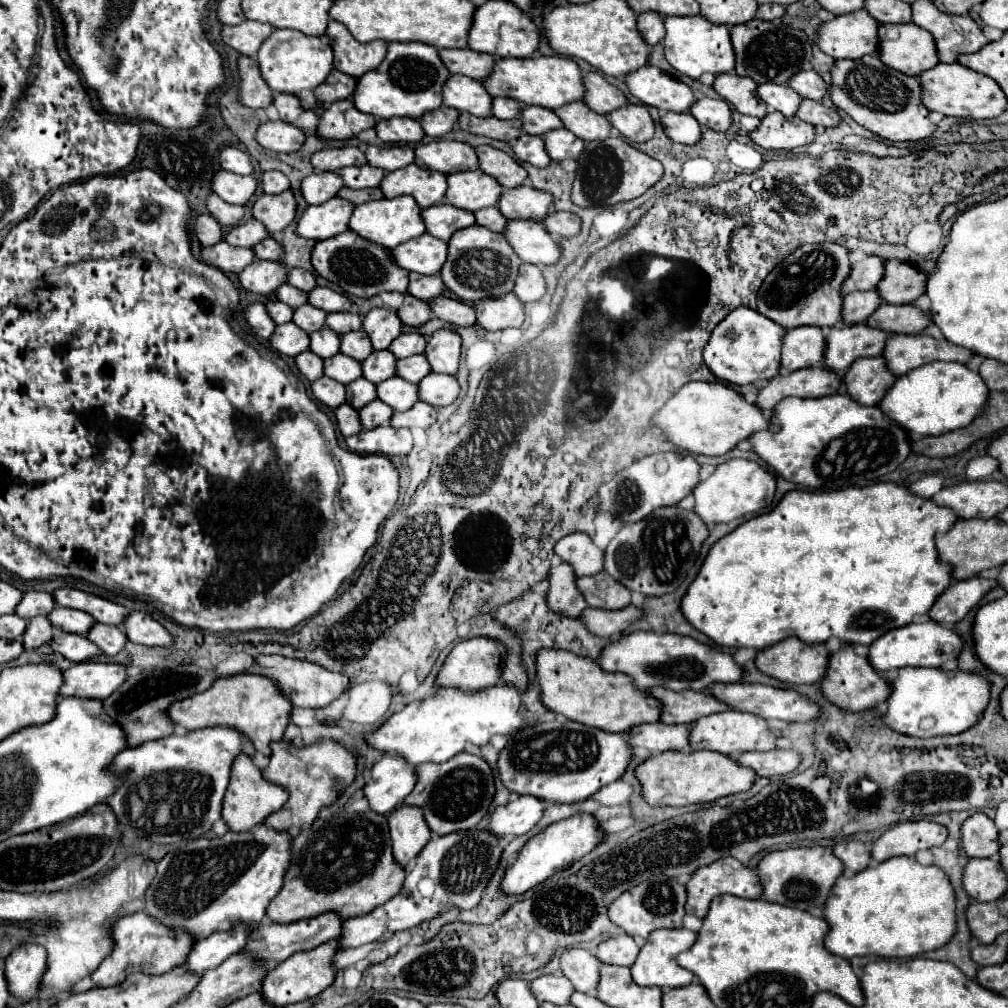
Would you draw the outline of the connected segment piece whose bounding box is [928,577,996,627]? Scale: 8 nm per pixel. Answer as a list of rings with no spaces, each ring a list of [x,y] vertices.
[[[972,577],[968,581],[954,581],[932,605],[932,609],[928,611],[928,617],[944,627],[952,627],[954,623],[958,623],[972,607],[976,607],[980,603],[980,599],[996,585],[996,581],[988,581]]]

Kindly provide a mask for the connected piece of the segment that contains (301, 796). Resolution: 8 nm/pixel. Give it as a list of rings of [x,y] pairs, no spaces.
[[[320,739],[314,745],[304,749],[296,749],[284,741],[272,743],[272,755],[268,767],[262,771],[262,777],[274,785],[280,785],[288,791],[288,801],[276,813],[264,819],[266,827],[274,831],[294,831],[310,825],[318,811],[326,805],[332,805],[338,793],[354,781],[356,775],[356,759],[334,739]]]

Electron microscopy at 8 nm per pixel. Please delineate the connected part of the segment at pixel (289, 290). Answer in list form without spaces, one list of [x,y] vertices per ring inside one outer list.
[[[282,285],[278,291],[276,291],[276,297],[280,299],[280,301],[284,301],[284,303],[288,303],[292,309],[296,309],[296,307],[300,307],[300,305],[304,305],[306,301],[308,301],[308,293],[306,291],[300,291],[300,289],[296,289],[296,287],[292,287],[292,285]]]

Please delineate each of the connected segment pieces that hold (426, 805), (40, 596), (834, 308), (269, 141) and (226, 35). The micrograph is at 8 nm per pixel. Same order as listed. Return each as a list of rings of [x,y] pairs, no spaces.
[[[458,753],[446,763],[420,763],[416,765],[416,777],[416,787],[402,805],[420,807],[432,835],[444,837],[454,831],[474,829],[488,815],[494,797],[494,771],[482,757]]]
[[[28,591],[20,605],[16,607],[16,615],[24,619],[32,619],[36,615],[50,615],[50,611],[56,607],[52,593],[40,593],[40,591]]]
[[[818,243],[798,247],[764,279],[758,291],[758,313],[772,319],[784,329],[794,329],[802,325],[836,325],[842,311],[840,283],[844,281],[844,275],[848,275],[848,267],[848,251],[842,245]]]
[[[268,120],[266,123],[262,123],[262,127],[258,129],[256,139],[262,147],[266,147],[270,151],[290,153],[290,151],[298,151],[304,145],[306,133],[292,123]]]
[[[246,21],[246,23],[234,25],[234,27],[230,27],[230,25],[222,27],[222,39],[226,45],[234,47],[238,53],[248,55],[248,57],[256,57],[256,51],[264,43],[264,39],[270,37],[272,31],[274,29],[268,23]]]

